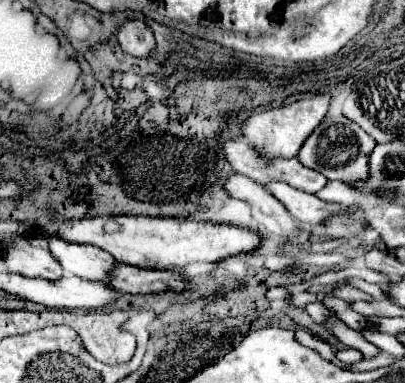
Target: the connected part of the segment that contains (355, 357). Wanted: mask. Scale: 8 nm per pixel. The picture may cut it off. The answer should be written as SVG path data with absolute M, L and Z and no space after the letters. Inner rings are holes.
M343 348L343 350L339 350L337 352L337 356L339 356L339 360L343 362L343 364L355 364L355 362L359 362L361 358L363 358L363 354L359 352L359 350L353 350L353 348Z

